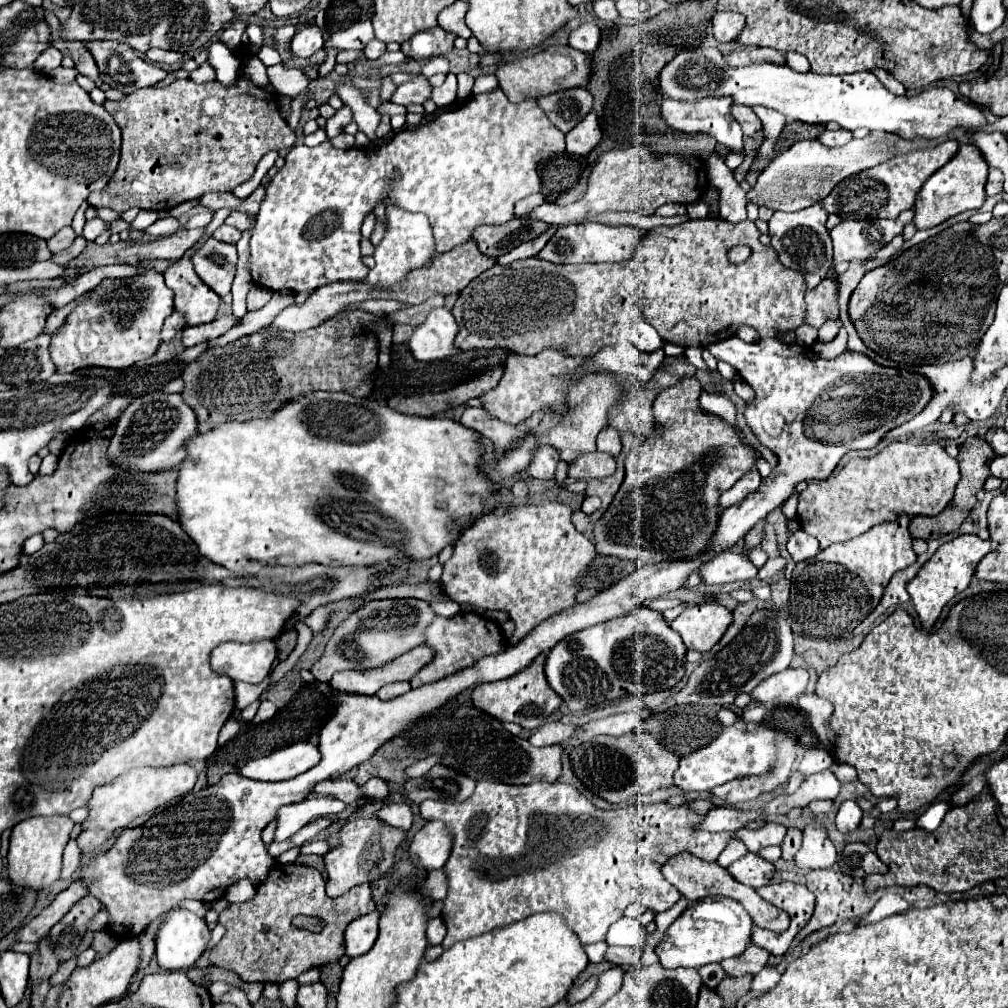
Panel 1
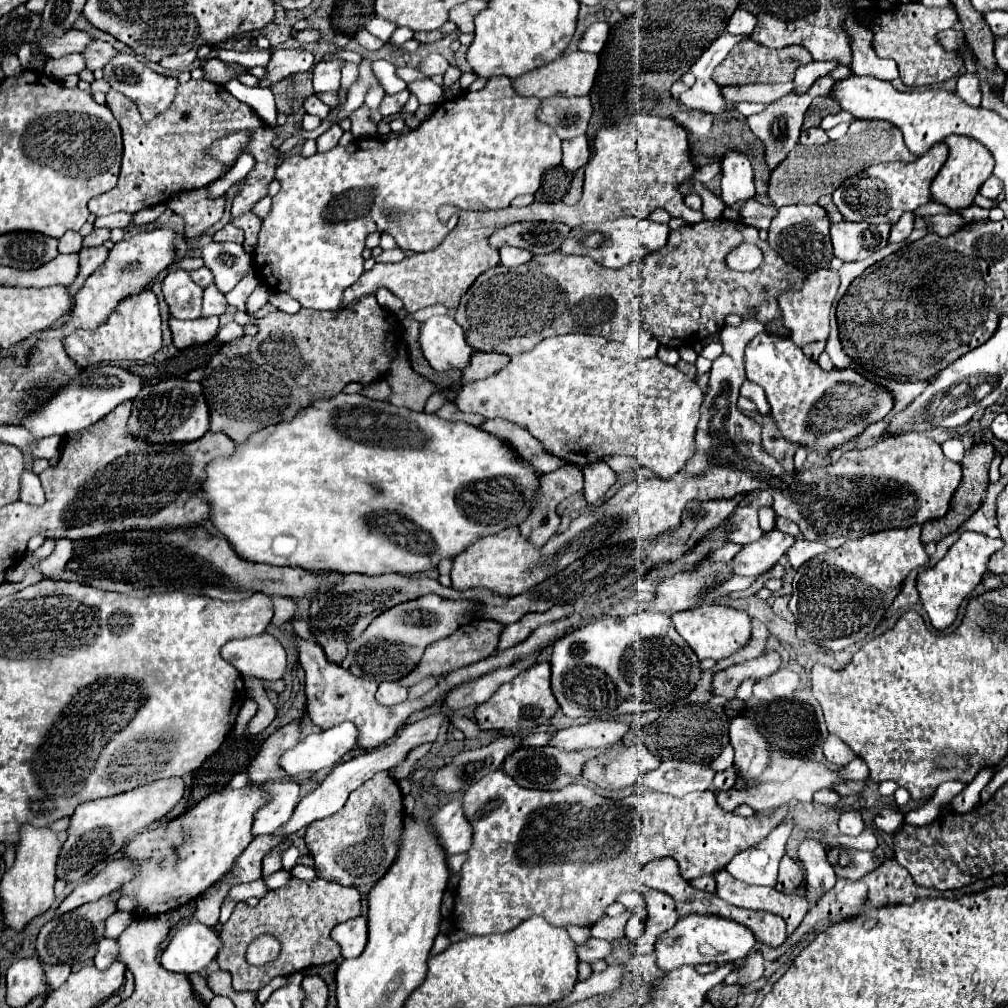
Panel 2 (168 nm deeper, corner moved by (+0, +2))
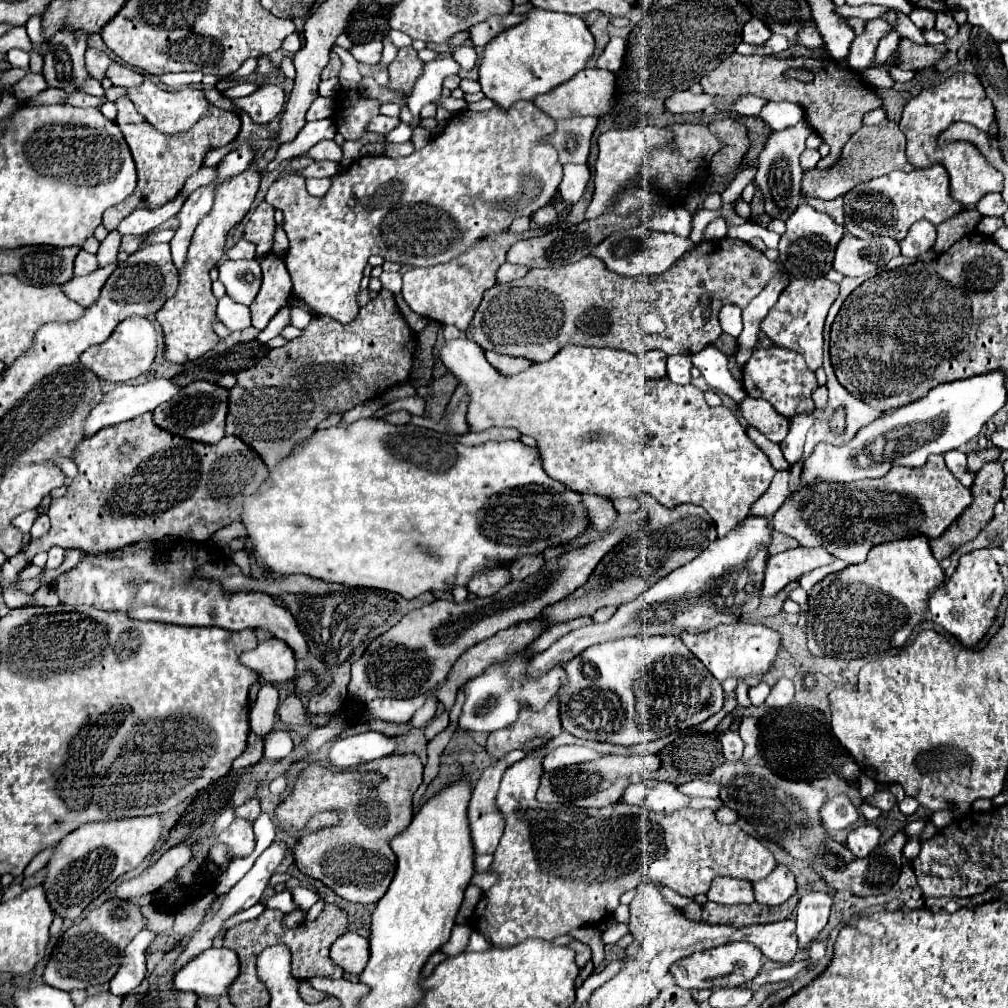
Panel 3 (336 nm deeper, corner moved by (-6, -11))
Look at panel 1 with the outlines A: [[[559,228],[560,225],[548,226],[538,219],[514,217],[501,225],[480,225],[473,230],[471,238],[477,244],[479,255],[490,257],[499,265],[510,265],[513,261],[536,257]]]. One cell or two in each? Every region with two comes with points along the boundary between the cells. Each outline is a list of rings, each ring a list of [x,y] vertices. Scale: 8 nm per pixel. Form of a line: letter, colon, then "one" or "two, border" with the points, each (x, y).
A: two, border (548, 226), (533, 239), (511, 248), (501, 254), (496, 260)

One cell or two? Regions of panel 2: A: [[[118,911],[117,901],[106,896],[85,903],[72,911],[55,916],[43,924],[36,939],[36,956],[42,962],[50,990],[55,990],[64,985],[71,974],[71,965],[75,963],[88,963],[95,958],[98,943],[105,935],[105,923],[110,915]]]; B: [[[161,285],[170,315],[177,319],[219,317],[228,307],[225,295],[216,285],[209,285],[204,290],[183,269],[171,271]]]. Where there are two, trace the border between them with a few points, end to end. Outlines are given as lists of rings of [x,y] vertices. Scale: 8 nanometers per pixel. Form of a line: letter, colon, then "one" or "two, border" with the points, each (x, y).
A: two, border (42, 963), (53, 965), (68, 964), (70, 966)
B: two, border (203, 289), (201, 296), (202, 317)

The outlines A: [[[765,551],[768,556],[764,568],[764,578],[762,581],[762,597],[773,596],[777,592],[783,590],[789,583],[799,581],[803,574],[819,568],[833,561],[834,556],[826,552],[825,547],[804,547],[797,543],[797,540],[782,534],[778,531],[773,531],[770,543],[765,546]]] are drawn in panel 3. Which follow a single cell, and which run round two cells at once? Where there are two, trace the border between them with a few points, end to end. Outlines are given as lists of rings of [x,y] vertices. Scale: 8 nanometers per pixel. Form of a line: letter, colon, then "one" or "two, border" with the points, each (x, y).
A: two, border (800, 545), (771, 554), (768, 557)

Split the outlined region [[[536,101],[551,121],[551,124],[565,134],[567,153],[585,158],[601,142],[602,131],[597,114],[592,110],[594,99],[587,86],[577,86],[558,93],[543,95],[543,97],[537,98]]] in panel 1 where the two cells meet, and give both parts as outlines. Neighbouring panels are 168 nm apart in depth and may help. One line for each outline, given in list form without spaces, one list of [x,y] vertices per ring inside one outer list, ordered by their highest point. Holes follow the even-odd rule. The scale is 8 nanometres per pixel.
[[[577,86],[537,98],[539,107],[556,129],[567,134],[592,111],[593,96],[587,86]]]
[[[595,111],[587,113],[578,125],[565,134],[566,152],[585,158],[601,142],[602,131]]]

